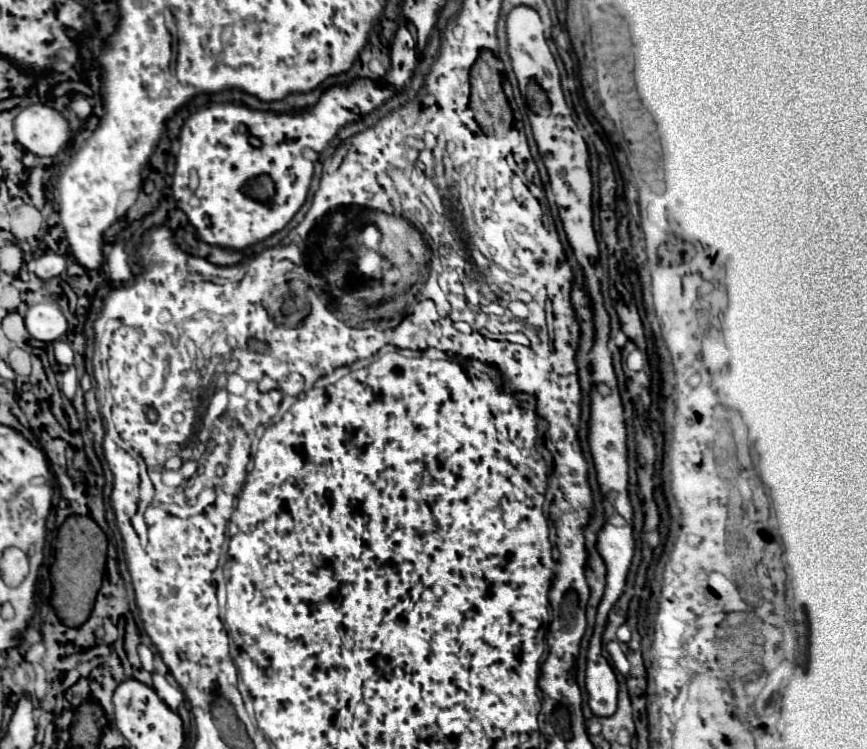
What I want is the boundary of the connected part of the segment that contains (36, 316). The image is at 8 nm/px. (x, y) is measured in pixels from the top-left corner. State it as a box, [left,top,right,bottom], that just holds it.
[24,300,68,342]

